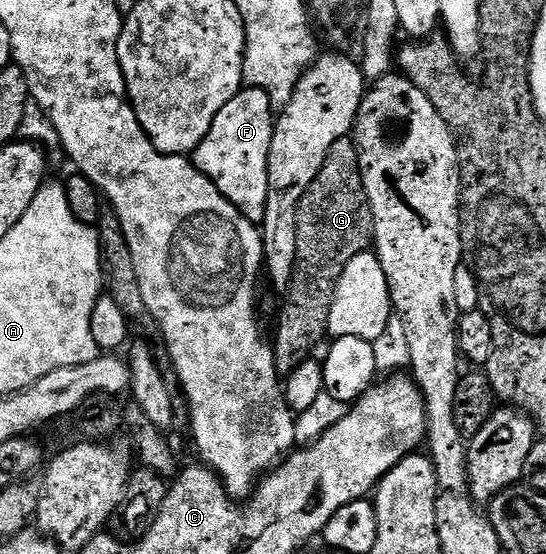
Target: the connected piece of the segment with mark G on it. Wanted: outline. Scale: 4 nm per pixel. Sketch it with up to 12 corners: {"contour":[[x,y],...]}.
{"contour":[[335,141],[297,207],[303,299],[271,343],[288,377],[326,338],[340,275],[373,243],[356,142]]}

